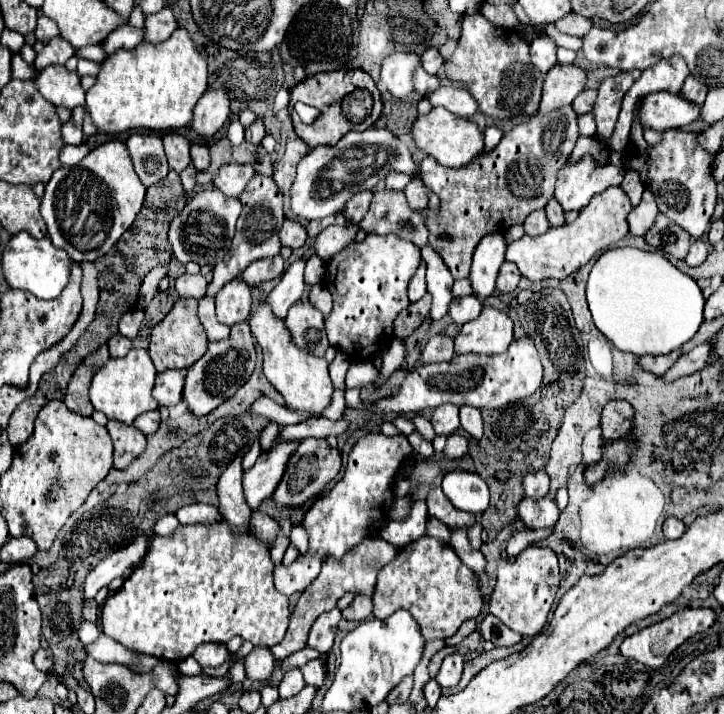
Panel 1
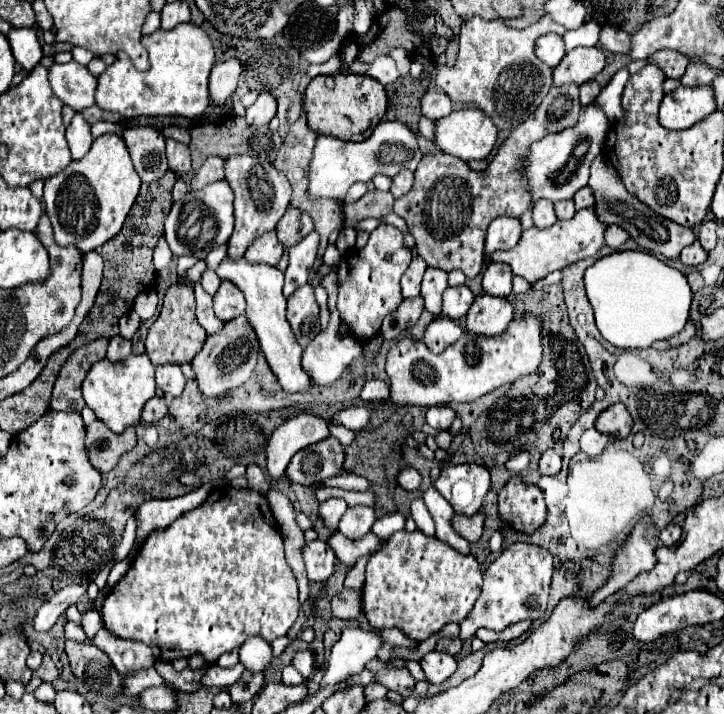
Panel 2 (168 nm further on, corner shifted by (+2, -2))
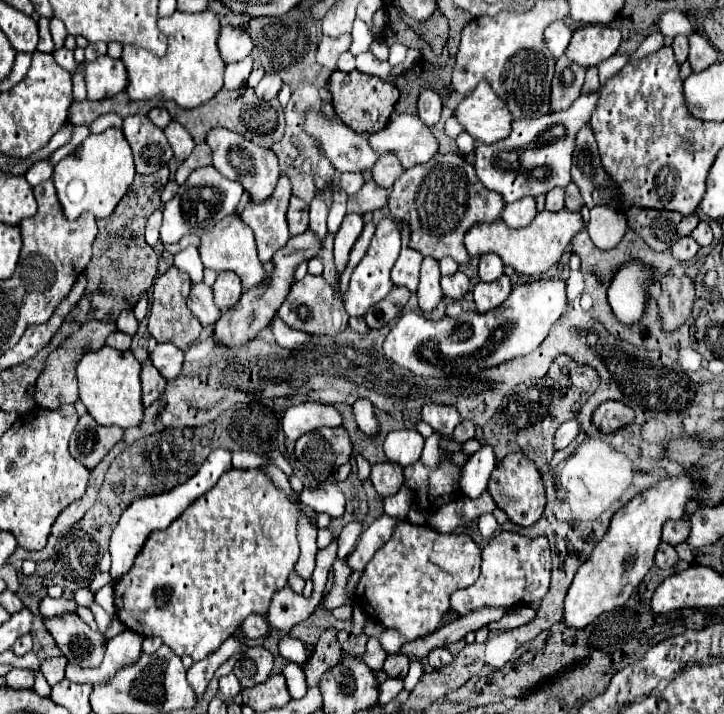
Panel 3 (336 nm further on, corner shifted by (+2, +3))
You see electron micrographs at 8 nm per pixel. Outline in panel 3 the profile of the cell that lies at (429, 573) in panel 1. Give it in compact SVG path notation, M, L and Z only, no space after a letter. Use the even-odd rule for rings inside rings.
M400 521L390 541L374 553L362 571L354 597L374 621L398 629L406 641L414 641L442 625L454 591L476 583L480 559L478 545L464 533L440 533L428 525L416 527L410 521Z

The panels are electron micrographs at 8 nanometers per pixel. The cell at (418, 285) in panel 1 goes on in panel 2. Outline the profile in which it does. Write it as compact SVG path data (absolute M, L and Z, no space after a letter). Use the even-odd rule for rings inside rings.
M420 256L412 258L408 270L404 272L404 276L402 276L402 280L400 280L402 296L404 296L404 298L416 298L416 296L420 296L420 280L422 280L426 268L428 268L428 266L424 264L424 260L420 260Z

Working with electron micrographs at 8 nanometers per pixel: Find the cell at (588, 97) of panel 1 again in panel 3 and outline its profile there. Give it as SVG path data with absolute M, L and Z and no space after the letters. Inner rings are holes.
M590 67L586 71L586 81L584 81L584 87L582 87L582 93L588 95L592 91L598 89L598 67Z

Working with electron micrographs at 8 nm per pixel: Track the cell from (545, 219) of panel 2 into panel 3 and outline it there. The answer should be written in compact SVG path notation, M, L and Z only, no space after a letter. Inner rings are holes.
M556 187L552 191L548 191L546 195L546 209L548 211L560 211L564 207L564 189Z

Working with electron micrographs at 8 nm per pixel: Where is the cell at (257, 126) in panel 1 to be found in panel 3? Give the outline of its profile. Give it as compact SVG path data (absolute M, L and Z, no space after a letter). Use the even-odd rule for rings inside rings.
M268 73L264 75L264 79L260 81L260 85L256 87L256 97L262 101L270 101L278 95L278 91L282 89L282 79L278 73Z

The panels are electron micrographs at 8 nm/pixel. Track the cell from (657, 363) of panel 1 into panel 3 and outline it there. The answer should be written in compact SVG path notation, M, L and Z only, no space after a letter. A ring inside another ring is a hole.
M666 275L662 279L664 295L658 299L660 323L664 331L672 333L682 327L692 317L692 303L694 303L694 283L688 277L672 277Z

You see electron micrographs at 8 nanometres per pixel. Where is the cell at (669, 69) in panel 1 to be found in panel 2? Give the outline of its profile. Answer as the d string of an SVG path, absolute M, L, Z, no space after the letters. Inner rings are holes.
M660 50L660 52L652 54L648 62L658 64L664 70L666 78L682 78L682 74L684 74L690 60L684 54L676 52L676 50Z

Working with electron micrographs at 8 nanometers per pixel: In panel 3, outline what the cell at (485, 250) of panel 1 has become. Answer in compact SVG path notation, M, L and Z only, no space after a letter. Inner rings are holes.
M520 199L516 203L508 203L502 211L502 221L510 229L526 227L536 217L536 199Z

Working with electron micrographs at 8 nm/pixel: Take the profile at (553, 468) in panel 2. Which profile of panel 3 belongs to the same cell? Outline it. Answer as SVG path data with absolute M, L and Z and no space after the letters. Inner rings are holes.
M566 421L564 425L560 425L556 435L554 435L554 451L568 447L576 435L578 435L578 423L576 421Z

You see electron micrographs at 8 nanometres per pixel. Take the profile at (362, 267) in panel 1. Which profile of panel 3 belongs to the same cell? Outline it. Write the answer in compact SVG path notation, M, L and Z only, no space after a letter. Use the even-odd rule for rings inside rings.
M380 219L378 225L376 225L376 233L372 237L372 243L370 243L370 249L366 251L364 259L358 263L358 267L352 271L352 277L350 277L350 283L348 283L348 289L344 293L344 307L346 307L346 313L348 315L366 315L366 311L380 303L394 287L394 283L390 281L390 271L400 255L400 249L402 249L402 243L400 243L400 233L398 233L398 227L396 227L396 221L394 219Z

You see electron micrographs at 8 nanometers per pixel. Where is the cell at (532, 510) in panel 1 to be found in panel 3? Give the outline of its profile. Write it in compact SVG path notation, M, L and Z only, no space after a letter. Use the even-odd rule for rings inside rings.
M506 455L492 471L488 493L494 497L496 507L500 507L508 515L508 519L520 527L534 525L542 517L542 511L546 505L542 477L526 455Z

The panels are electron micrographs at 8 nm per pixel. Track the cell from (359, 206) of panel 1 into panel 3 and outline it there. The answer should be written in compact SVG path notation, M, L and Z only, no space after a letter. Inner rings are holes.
M342 173L340 177L340 185L348 195L354 195L360 191L360 187L364 185L364 177L360 173Z

